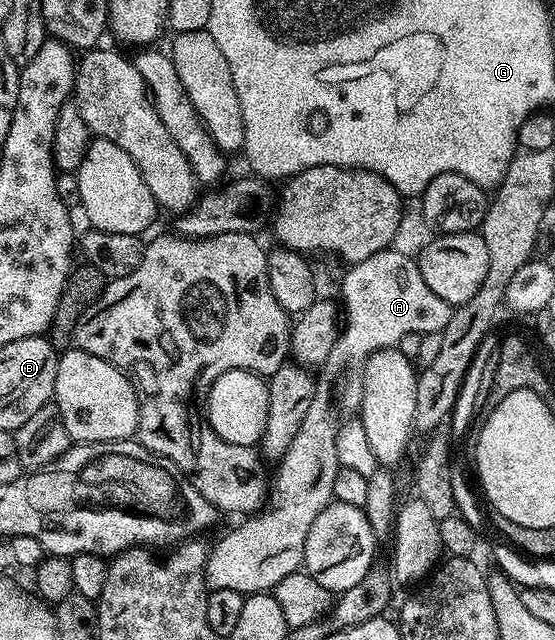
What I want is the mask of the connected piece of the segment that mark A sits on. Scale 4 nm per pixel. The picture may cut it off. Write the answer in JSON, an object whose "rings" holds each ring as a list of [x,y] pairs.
{"rings":[[[386,249],[375,253],[371,257],[367,257],[367,261],[359,261],[352,264],[348,268],[349,271],[341,279],[341,299],[339,298],[340,306],[343,308],[343,326],[340,328],[335,345],[331,349],[331,353],[327,357],[327,361],[321,364],[319,370],[315,375],[315,382],[313,384],[313,400],[311,401],[311,409],[307,409],[307,417],[303,417],[303,425],[299,425],[299,433],[295,433],[295,441],[291,441],[291,449],[287,449],[287,453],[279,461],[281,467],[277,471],[277,476],[272,476],[271,490],[267,495],[267,506],[264,509],[258,510],[256,513],[250,514],[246,523],[238,525],[234,531],[229,531],[221,540],[218,541],[214,547],[213,552],[208,552],[207,560],[205,563],[205,577],[208,586],[214,591],[219,589],[235,589],[240,595],[251,596],[258,593],[272,592],[279,585],[279,581],[283,581],[283,577],[287,577],[291,573],[302,570],[304,564],[304,546],[307,540],[307,533],[311,530],[311,525],[314,524],[316,517],[319,513],[324,511],[333,499],[333,486],[335,485],[335,477],[339,470],[339,464],[337,462],[337,442],[339,441],[339,435],[341,428],[347,423],[350,418],[349,414],[356,412],[361,406],[363,401],[363,377],[365,376],[365,370],[367,369],[367,361],[377,351],[382,351],[388,347],[396,347],[399,340],[403,338],[407,333],[415,333],[420,331],[426,333],[429,331],[442,331],[447,325],[447,321],[453,315],[454,308],[449,306],[447,301],[443,301],[439,297],[435,297],[435,293],[431,293],[431,289],[427,289],[427,281],[423,281],[423,273],[419,273],[419,265],[416,258],[411,256],[403,256],[401,253],[397,253],[392,249]]]}

